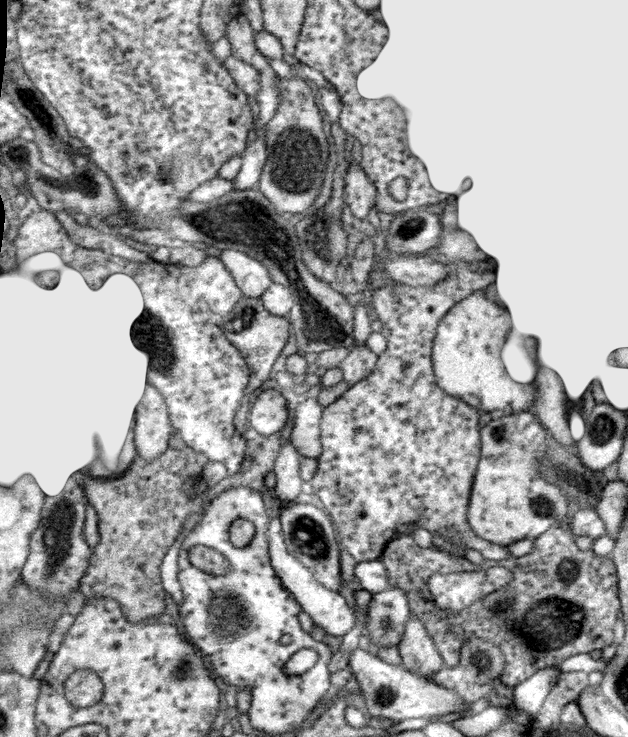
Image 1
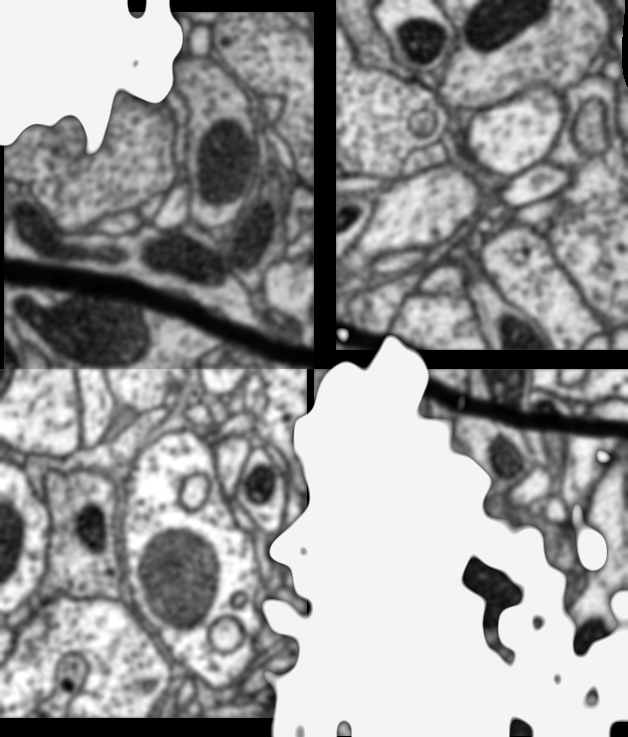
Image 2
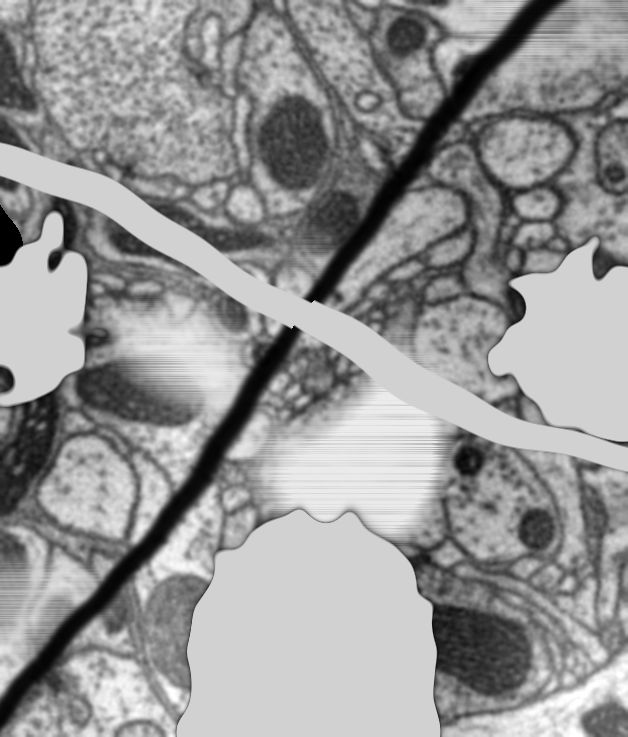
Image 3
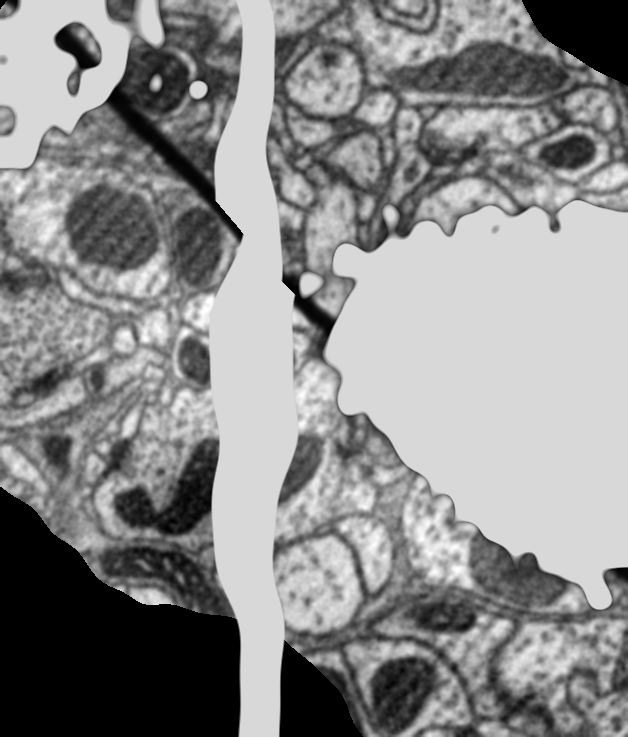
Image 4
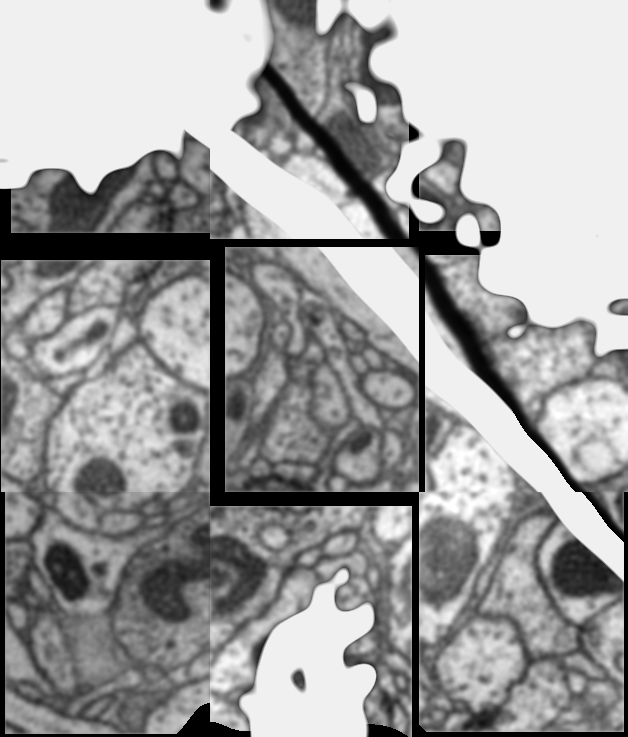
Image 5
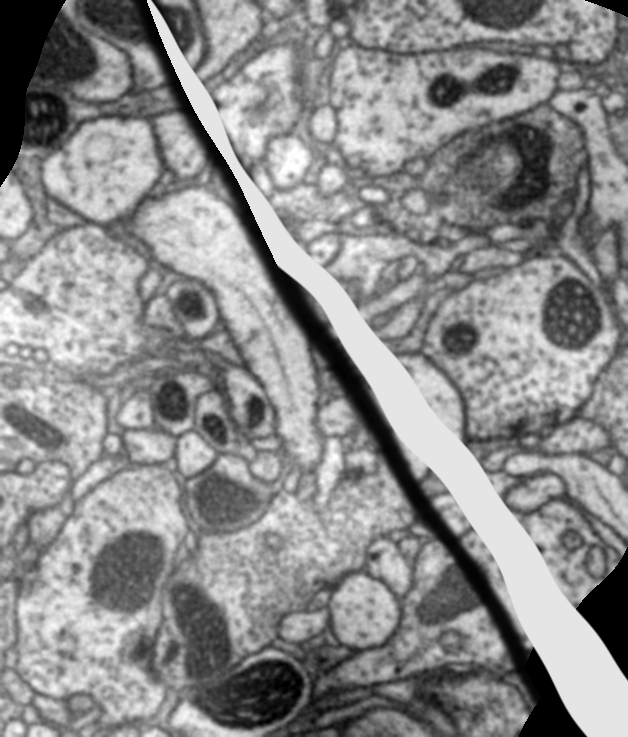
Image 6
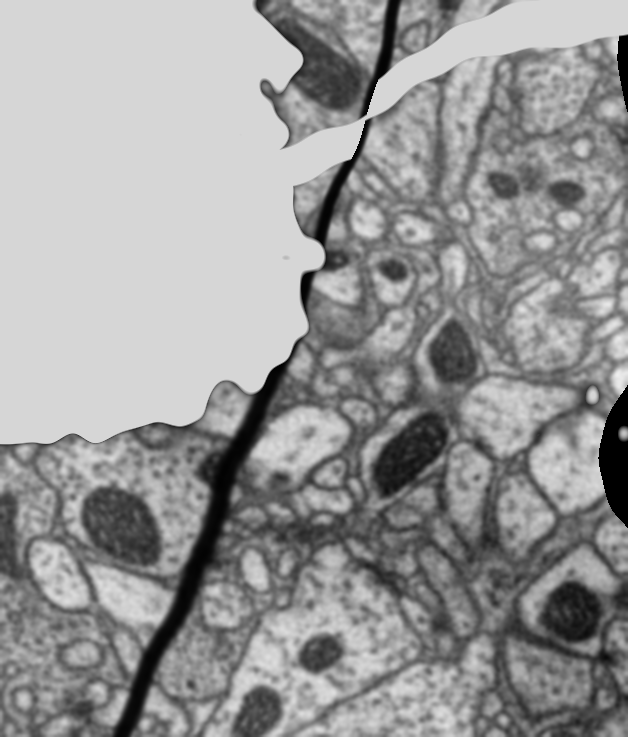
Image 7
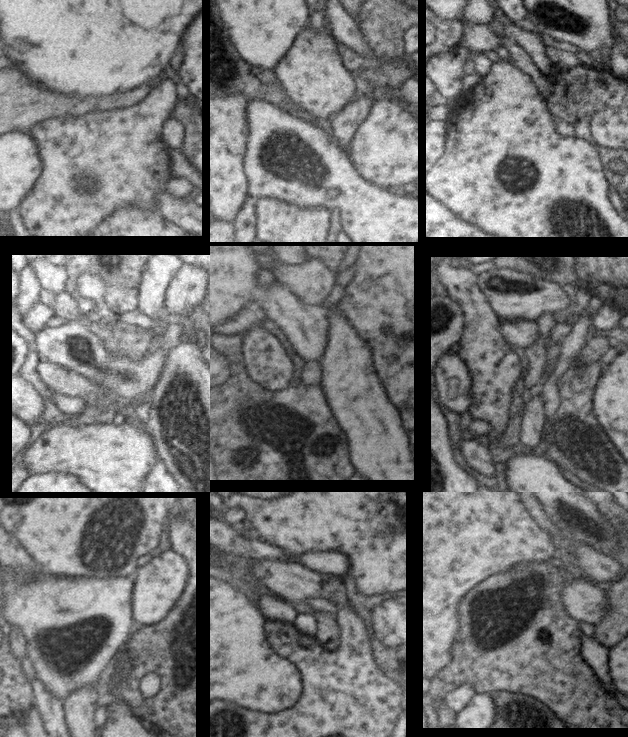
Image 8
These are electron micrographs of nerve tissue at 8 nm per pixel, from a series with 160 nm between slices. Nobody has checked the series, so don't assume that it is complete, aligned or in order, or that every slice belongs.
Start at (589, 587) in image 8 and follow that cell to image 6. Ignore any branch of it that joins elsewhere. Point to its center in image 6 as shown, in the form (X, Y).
(295, 627)

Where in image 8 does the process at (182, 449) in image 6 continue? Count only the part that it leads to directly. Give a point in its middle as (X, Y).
(481, 712)

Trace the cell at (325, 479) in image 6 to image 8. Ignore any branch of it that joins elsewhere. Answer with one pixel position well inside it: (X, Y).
(534, 423)

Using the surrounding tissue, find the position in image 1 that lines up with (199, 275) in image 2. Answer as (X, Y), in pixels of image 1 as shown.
(263, 249)

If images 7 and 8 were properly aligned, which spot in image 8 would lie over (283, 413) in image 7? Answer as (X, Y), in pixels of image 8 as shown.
(552, 453)

